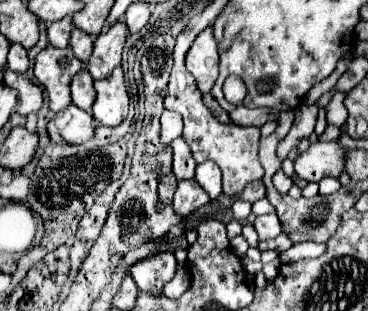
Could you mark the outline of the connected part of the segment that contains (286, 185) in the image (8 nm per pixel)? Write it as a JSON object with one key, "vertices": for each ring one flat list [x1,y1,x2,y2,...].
{"vertices":[[278,170,278,172,274,174,274,186,276,186,276,190,278,190,280,194,288,194,288,190,292,188,292,178,288,178,282,170]]}

